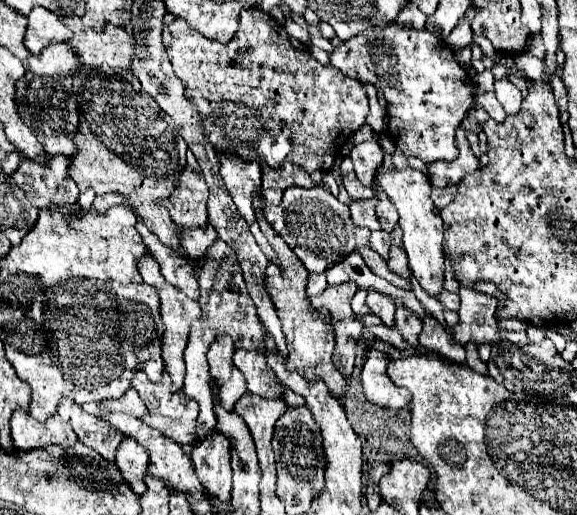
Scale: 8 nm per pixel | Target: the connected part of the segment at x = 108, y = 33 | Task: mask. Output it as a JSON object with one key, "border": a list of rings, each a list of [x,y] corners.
{"border":[[[79,16],[63,18],[63,22],[73,30],[73,38],[67,42],[81,58],[81,66],[103,66],[103,60],[111,56],[113,62],[107,66],[111,70],[131,70],[131,60],[135,56],[135,40],[123,28],[107,24],[103,32],[83,26]]]}

